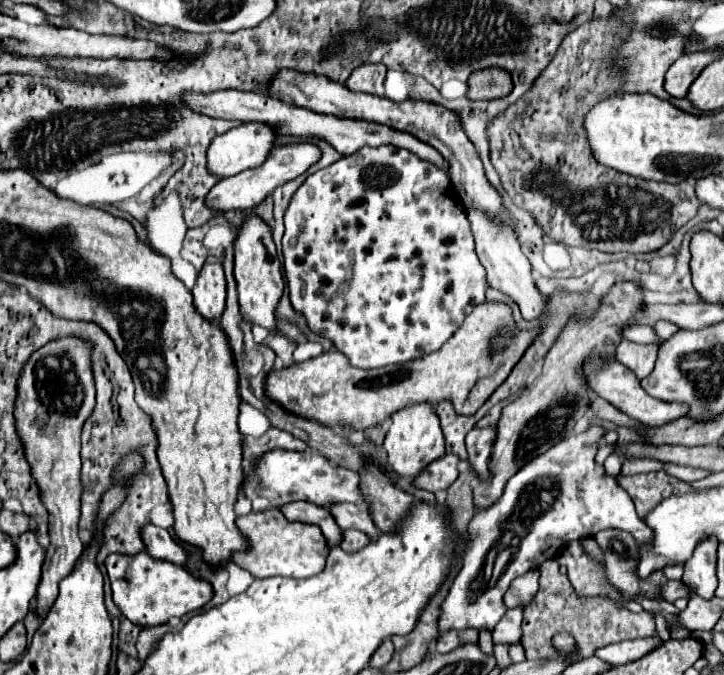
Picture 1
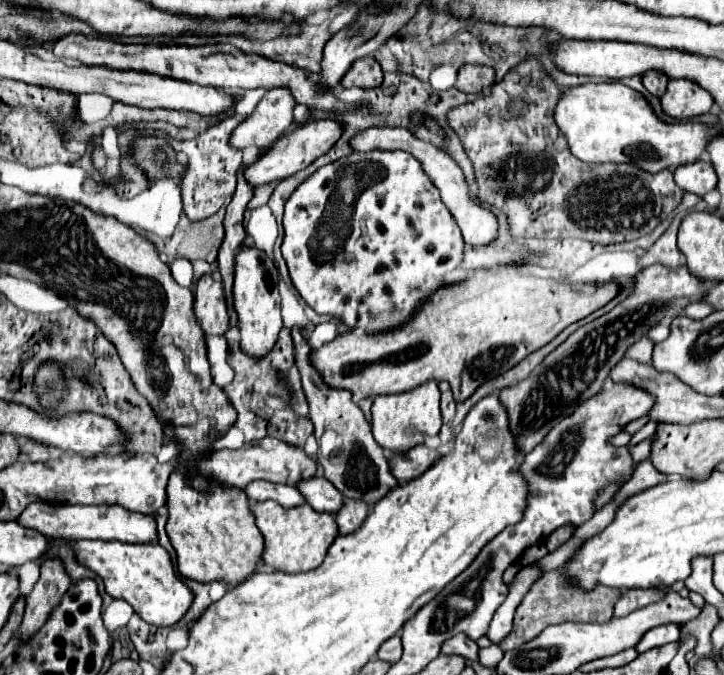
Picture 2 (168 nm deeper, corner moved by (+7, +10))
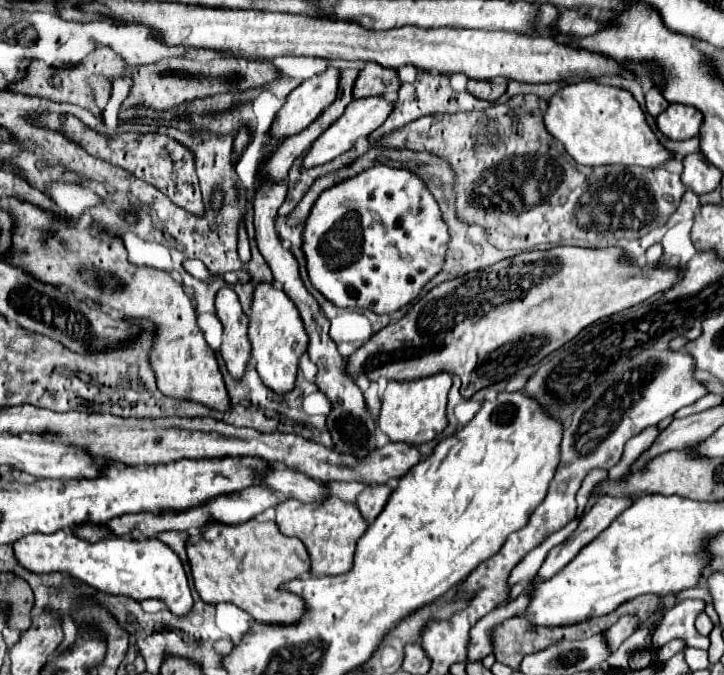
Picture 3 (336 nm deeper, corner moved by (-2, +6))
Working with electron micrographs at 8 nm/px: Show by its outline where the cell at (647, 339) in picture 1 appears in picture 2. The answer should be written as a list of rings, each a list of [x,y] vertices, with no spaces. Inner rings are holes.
[[[659,322],[657,326],[653,326],[649,332],[647,332],[647,338],[651,340],[651,342],[663,342],[665,338],[669,336],[669,326],[665,326],[665,322]]]

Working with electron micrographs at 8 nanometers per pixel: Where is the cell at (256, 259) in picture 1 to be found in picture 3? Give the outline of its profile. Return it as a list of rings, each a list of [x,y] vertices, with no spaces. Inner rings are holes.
[[[260,284],[254,292],[248,340],[252,344],[252,358],[262,382],[276,394],[284,396],[292,392],[300,356],[308,350],[308,336],[304,332],[302,320],[298,318],[294,302],[290,302],[290,298],[282,290],[276,290],[274,284]]]

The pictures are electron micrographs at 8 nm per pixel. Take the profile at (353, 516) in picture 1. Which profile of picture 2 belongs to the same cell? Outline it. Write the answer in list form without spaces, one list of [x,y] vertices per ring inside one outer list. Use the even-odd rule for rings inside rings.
[[[309,478],[309,482],[301,482],[297,490],[309,498],[307,504],[317,512],[337,514],[343,506],[343,494],[327,478]]]

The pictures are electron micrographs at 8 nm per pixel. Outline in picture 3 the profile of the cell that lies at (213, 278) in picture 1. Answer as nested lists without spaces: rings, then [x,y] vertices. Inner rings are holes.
[[[226,286],[216,294],[216,316],[224,326],[220,354],[234,380],[240,380],[250,362],[250,342],[246,336],[248,316],[242,312],[240,300],[232,286]]]

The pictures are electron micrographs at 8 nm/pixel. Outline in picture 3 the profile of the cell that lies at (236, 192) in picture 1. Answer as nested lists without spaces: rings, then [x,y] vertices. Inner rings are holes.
[[[370,96],[370,98],[362,98],[362,100],[352,100],[346,108],[346,112],[342,114],[342,118],[338,118],[338,122],[334,122],[334,126],[330,126],[312,146],[310,150],[304,154],[304,166],[312,168],[318,164],[326,164],[330,160],[334,160],[336,156],[344,154],[346,150],[350,150],[358,138],[366,138],[370,136],[376,128],[380,128],[384,124],[384,120],[392,114],[394,110],[394,102],[382,98],[382,96]]]

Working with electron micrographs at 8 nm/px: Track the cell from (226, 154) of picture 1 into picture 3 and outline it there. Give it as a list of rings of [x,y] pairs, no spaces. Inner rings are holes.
[[[326,68],[322,74],[304,80],[290,92],[286,104],[276,112],[270,134],[276,138],[286,138],[308,128],[322,114],[322,110],[336,100],[338,84],[338,68]]]

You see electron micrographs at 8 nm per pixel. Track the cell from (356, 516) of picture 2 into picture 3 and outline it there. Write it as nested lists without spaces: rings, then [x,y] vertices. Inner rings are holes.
[[[382,484],[382,486],[366,486],[358,498],[356,498],[356,504],[360,508],[360,512],[364,514],[364,518],[372,524],[376,520],[376,516],[382,512],[388,496],[390,496],[392,488],[388,484]]]

